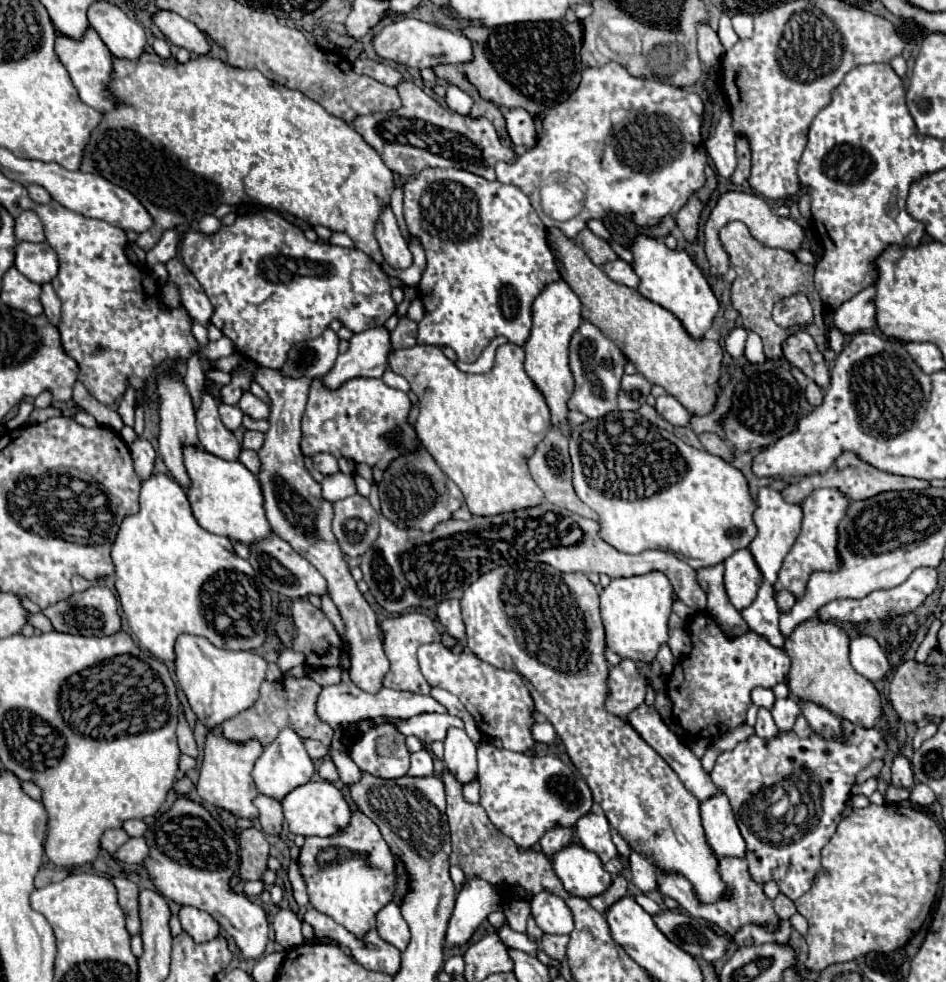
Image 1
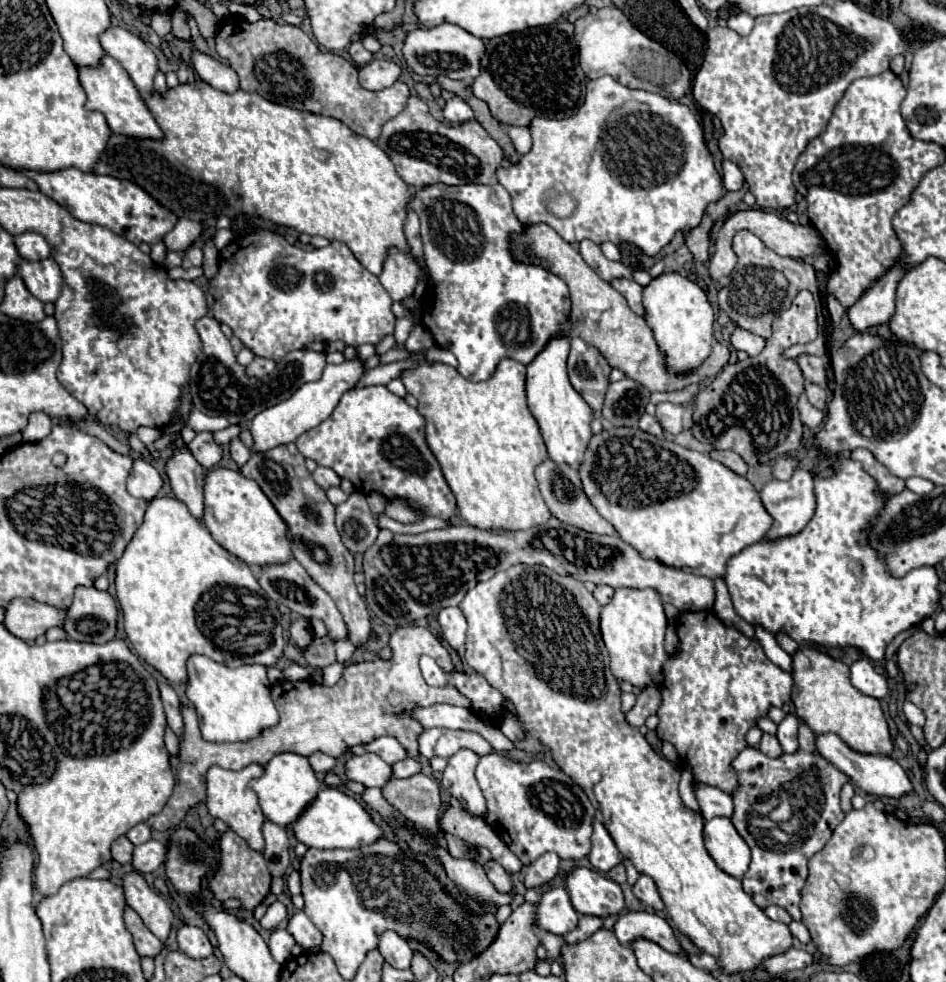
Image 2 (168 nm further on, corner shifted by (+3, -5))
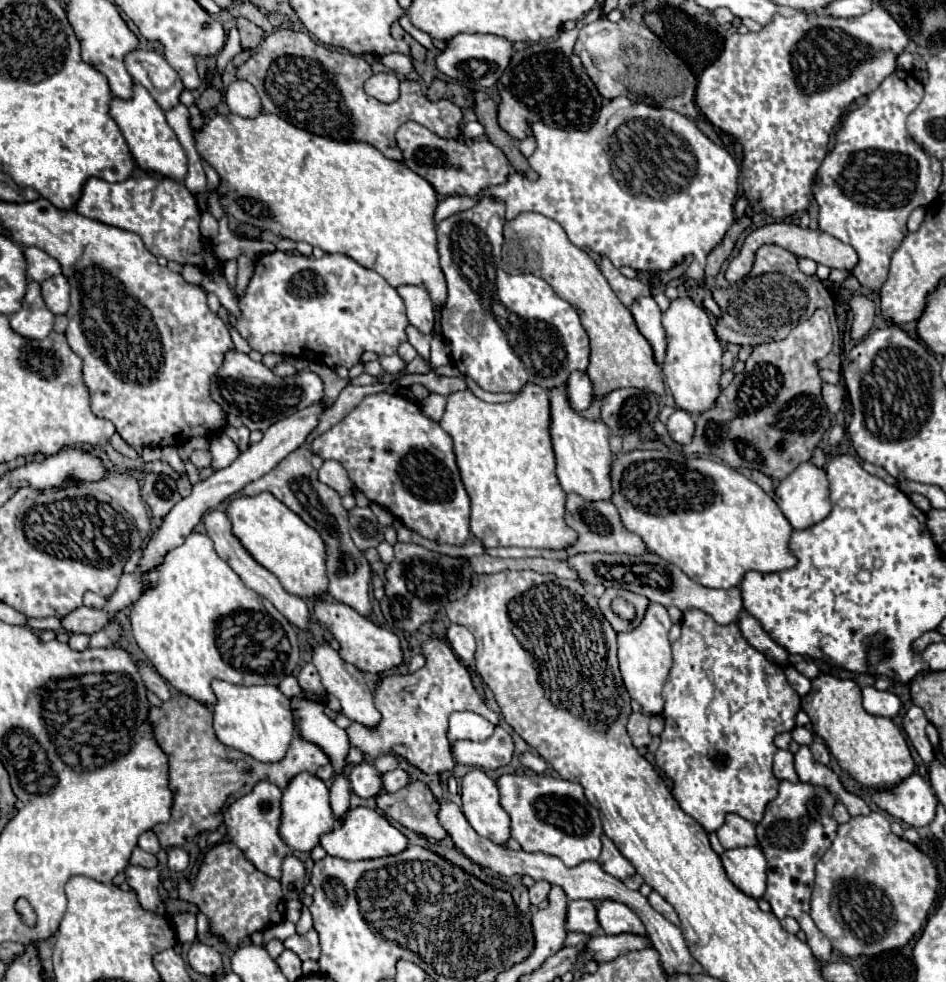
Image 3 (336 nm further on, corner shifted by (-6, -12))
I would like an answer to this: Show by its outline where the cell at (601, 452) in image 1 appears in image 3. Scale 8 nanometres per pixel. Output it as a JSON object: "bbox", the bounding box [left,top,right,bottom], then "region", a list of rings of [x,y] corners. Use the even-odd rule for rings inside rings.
{"bbox":[611,450,799,588],"region":[[[633,450],[629,454],[619,454],[613,462],[611,480],[613,504],[625,526],[643,538],[649,552],[673,562],[689,578],[707,588],[733,588],[741,584],[749,570],[781,572],[799,562],[789,548],[793,526],[775,500],[765,494],[761,486],[727,464],[685,456],[673,450]]]}

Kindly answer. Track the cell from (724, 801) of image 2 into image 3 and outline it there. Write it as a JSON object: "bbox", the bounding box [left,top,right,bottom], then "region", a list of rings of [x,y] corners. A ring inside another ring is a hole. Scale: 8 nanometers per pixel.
{"bbox":[717,814,759,850],"region":[[[729,814],[725,826],[717,832],[717,838],[725,850],[743,848],[743,846],[759,846],[755,826],[751,822],[745,822],[743,818],[737,818],[737,814]]]}

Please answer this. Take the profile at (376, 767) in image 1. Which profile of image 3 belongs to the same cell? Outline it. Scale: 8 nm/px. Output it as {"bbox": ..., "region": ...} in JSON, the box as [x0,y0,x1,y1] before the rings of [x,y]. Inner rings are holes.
{"bbox":[351,762,381,798],"region":[[[361,762],[351,768],[351,788],[359,798],[377,796],[381,792],[381,774],[369,762]]]}

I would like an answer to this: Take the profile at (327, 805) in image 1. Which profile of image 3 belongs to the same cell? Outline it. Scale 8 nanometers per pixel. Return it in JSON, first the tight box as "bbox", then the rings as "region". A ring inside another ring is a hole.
{"bbox":[321,806,409,860],"region":[[[359,806],[349,810],[349,814],[345,814],[343,824],[337,824],[333,832],[321,838],[321,846],[325,848],[327,854],[343,860],[371,860],[371,858],[383,858],[403,852],[409,846],[409,840],[397,828],[393,828],[385,816],[381,816],[371,808]]]}

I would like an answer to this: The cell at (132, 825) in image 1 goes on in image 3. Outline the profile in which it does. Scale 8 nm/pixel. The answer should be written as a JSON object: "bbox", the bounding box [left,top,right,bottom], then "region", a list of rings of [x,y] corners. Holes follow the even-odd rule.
{"bbox":[139,830,161,854],"region":[[[147,830],[147,832],[143,832],[141,838],[139,838],[139,848],[143,848],[145,852],[151,852],[151,854],[157,854],[161,846],[159,846],[157,836],[155,836],[151,830]]]}

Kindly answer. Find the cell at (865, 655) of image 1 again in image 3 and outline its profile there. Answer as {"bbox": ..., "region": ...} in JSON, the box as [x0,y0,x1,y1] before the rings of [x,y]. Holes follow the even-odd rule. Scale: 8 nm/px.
{"bbox":[863,686,901,718],"region":[[[873,686],[863,688],[863,706],[869,714],[887,716],[887,718],[895,718],[901,710],[901,702],[895,694],[875,690]]]}

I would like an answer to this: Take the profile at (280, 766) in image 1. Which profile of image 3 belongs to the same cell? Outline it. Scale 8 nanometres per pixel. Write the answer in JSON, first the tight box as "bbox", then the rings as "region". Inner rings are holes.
{"bbox":[281,774,335,852],"region":[[[297,774],[293,782],[283,792],[281,800],[281,838],[291,850],[299,852],[311,852],[315,846],[319,846],[319,838],[335,828],[335,818],[329,806],[329,788],[313,774]]]}

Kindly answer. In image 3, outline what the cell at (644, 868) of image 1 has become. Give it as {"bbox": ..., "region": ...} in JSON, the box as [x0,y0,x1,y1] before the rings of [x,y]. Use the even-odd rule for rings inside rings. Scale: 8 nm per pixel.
{"bbox":[649,892,679,926],"region":[[[651,892],[651,896],[649,896],[649,904],[651,904],[659,914],[663,914],[669,922],[673,922],[675,926],[679,926],[679,918],[677,918],[677,914],[675,914],[673,906],[671,906],[671,904],[661,896],[661,894]]]}

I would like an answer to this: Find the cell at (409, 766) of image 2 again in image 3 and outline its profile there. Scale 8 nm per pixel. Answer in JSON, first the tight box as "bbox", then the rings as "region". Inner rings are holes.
{"bbox":[381,768,407,792],"region":[[[399,768],[381,774],[381,780],[383,780],[383,790],[385,792],[397,792],[403,786],[407,786],[407,774],[403,770],[399,770]]]}

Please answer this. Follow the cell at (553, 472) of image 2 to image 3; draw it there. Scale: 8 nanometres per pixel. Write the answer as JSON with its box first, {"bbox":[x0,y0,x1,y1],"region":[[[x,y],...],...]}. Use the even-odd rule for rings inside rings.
{"bbox":[565,494,649,556],"region":[[[567,494],[567,514],[565,520],[579,532],[579,540],[575,544],[575,552],[603,552],[603,554],[633,554],[645,556],[649,554],[641,536],[629,532],[615,508],[613,502],[585,502],[577,498],[577,494]]]}

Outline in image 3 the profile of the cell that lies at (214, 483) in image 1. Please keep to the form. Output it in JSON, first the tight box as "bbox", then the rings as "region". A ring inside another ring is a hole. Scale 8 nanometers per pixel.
{"bbox":[227,492,327,598],"region":[[[263,492],[253,498],[239,496],[229,502],[227,516],[233,524],[233,534],[261,566],[265,566],[279,578],[289,594],[299,598],[319,598],[327,594],[327,546],[321,534],[305,524],[273,494]]]}

